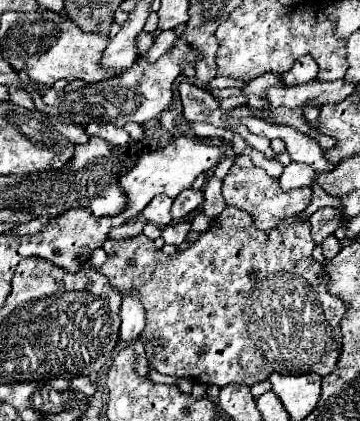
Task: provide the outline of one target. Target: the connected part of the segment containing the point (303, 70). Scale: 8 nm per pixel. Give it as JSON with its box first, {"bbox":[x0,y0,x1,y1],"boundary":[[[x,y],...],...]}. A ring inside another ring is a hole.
{"bbox":[279,55,317,87],"boundary":[[[307,55],[297,59],[287,73],[279,75],[279,79],[285,87],[301,85],[301,83],[307,83],[307,81],[313,81],[315,77],[317,77],[317,65],[315,65],[313,57],[307,57]]]}

